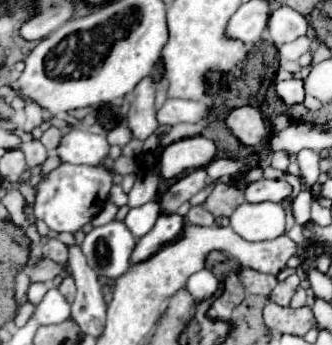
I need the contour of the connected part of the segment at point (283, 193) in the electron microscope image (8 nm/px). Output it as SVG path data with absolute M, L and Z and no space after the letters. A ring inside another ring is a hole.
M260 179L250 183L244 189L246 201L250 203L262 203L262 201L274 201L274 203L282 203L284 199L288 199L292 195L292 185L286 179Z

